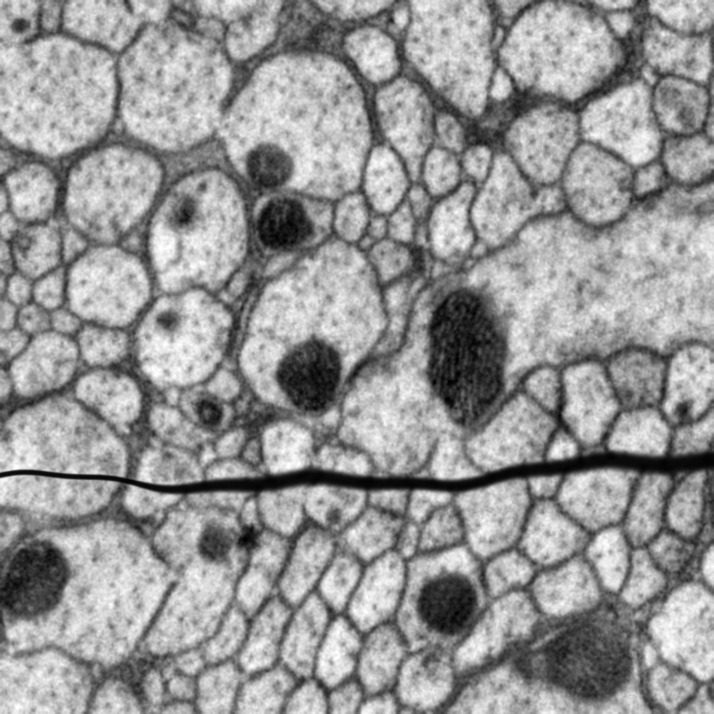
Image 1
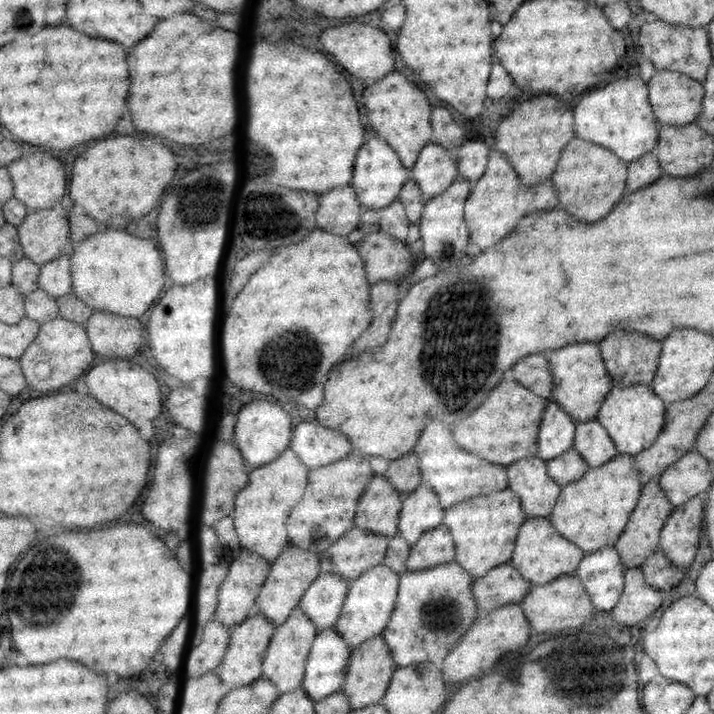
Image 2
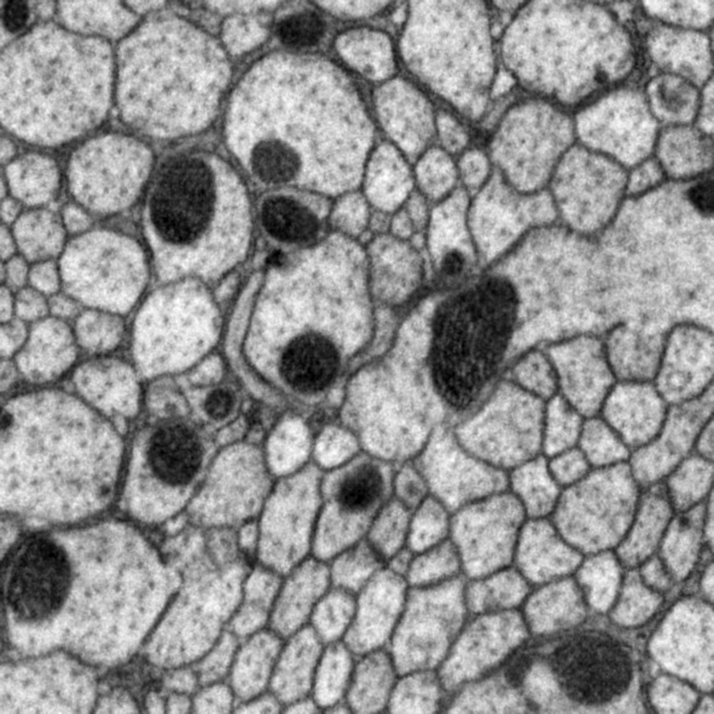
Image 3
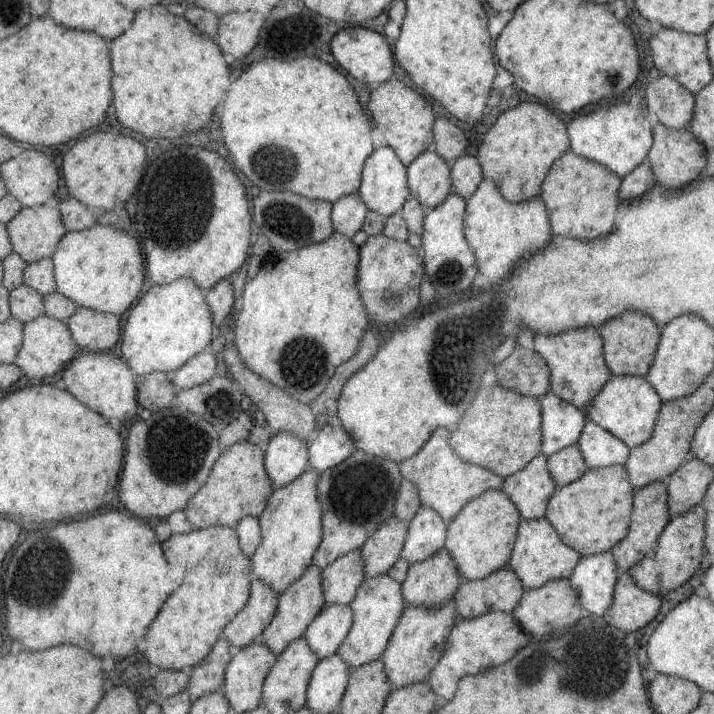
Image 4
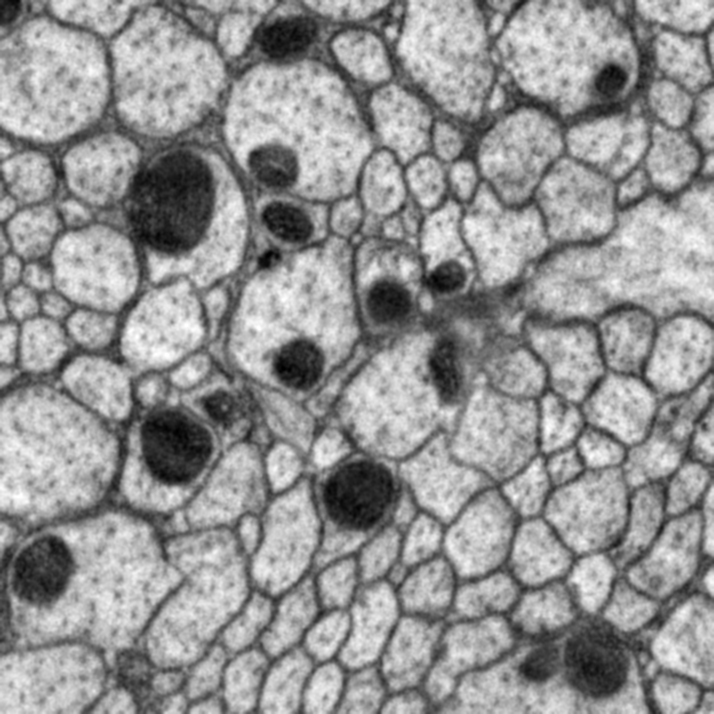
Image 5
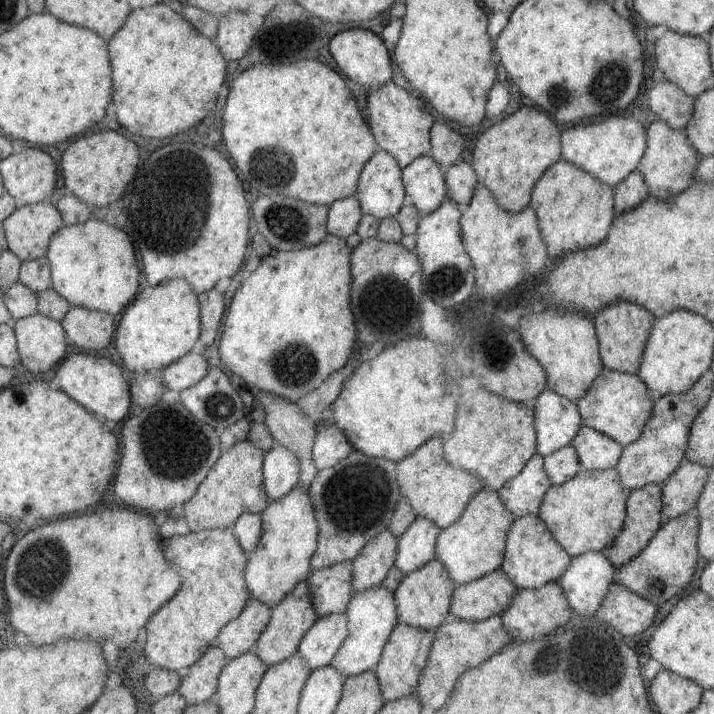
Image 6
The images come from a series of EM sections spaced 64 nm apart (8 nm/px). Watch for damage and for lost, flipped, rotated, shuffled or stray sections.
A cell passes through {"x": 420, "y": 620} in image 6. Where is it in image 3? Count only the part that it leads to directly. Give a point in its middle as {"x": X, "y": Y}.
{"x": 433, "y": 568}

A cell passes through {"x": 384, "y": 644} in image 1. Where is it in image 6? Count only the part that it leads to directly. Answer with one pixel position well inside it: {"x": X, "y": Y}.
{"x": 363, "y": 700}

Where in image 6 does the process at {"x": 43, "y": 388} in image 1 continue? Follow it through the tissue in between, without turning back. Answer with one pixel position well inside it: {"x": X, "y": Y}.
{"x": 43, "y": 343}

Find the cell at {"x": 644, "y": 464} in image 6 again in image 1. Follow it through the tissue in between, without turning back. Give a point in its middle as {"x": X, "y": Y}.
{"x": 689, "y": 447}

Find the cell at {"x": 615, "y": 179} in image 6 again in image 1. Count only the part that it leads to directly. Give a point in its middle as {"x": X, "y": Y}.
{"x": 621, "y": 120}

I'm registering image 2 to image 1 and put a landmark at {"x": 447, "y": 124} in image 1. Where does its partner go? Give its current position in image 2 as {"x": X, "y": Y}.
{"x": 443, "y": 119}

